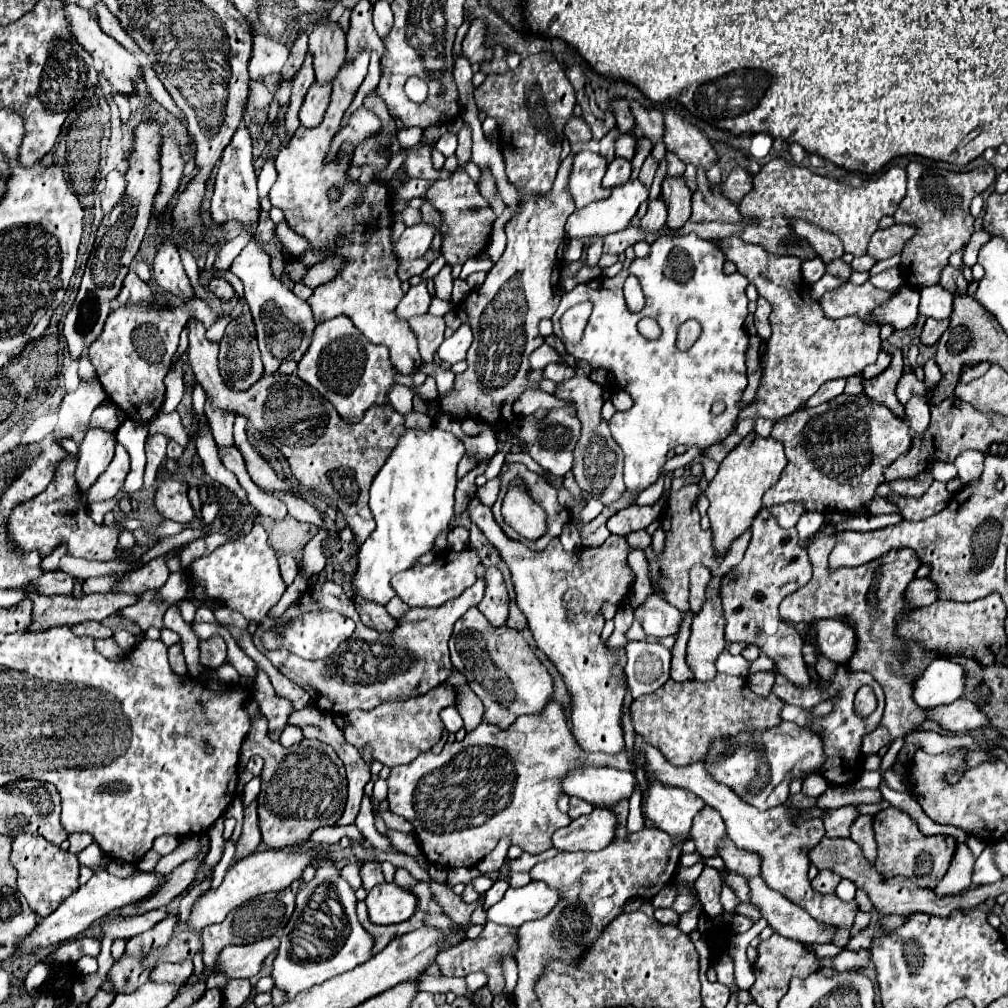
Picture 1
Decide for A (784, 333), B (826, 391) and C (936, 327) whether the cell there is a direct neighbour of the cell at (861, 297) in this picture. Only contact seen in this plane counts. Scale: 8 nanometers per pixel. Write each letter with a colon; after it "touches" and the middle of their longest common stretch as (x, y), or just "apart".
A: touches (845, 316)
B: apart
C: apart

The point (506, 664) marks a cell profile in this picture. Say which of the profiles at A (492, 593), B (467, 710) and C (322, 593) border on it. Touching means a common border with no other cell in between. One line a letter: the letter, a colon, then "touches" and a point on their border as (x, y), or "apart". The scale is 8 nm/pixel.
A: touches (488, 619)
B: touches (473, 691)
C: touches (452, 633)

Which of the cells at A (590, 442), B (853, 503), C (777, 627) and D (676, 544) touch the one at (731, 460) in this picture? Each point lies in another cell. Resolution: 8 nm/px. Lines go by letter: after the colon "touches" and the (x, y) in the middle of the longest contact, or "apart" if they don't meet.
A: apart
B: touches (781, 470)
C: touches (754, 517)
D: touches (728, 547)

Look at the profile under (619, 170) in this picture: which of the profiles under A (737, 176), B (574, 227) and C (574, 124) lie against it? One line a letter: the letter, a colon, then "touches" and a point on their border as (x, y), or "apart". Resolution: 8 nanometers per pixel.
A: apart
B: touches (620, 184)
C: apart

